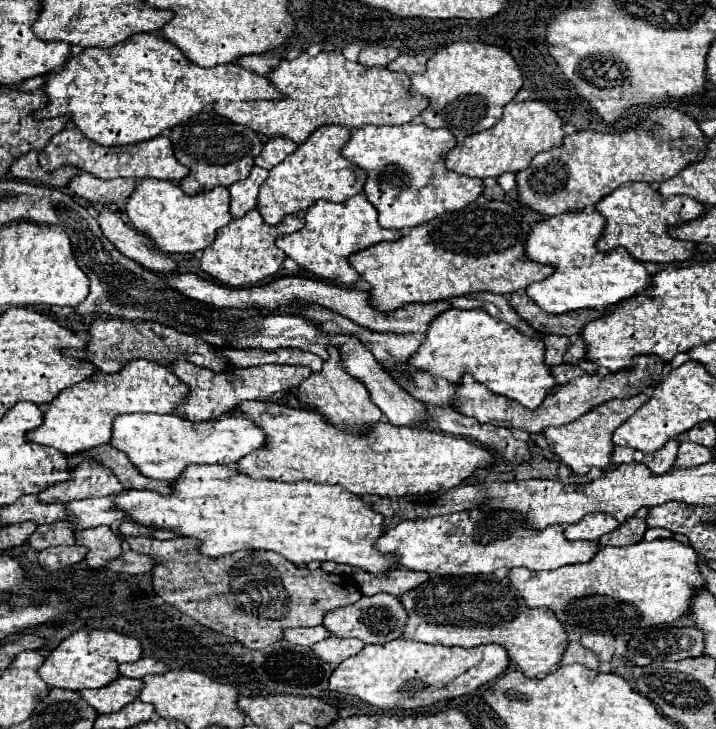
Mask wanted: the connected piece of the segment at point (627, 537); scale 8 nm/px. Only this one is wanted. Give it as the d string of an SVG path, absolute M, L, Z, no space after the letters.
M641 508L637 510L637 514L629 520L625 520L623 524L619 524L617 530L605 534L605 538L599 538L601 544L609 544L609 546L627 546L627 544L637 544L643 540L643 534L647 530L645 524L645 516L647 516L649 508Z

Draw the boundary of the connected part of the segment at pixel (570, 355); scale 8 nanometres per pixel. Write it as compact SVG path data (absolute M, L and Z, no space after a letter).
M573 338L573 344L571 344L571 348L565 352L563 360L565 360L565 362L585 360L585 344L583 344L581 338Z

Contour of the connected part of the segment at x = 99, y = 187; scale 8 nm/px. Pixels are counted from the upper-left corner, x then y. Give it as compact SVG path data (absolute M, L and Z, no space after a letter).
M79 172L75 178L71 178L71 182L67 184L67 188L93 202L93 204L123 204L123 200L131 194L129 190L133 190L135 180L127 180L127 178L113 178L113 180L99 180L87 172Z

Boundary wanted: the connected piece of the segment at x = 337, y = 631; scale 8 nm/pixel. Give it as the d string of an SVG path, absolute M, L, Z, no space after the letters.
M381 592L381 594L375 594L375 596L363 596L355 604L327 612L325 618L323 618L323 626L333 636L339 636L339 638L359 638L365 644L383 644L383 642L399 638L399 634L403 632L405 620L407 620L407 612L403 610L397 596Z

